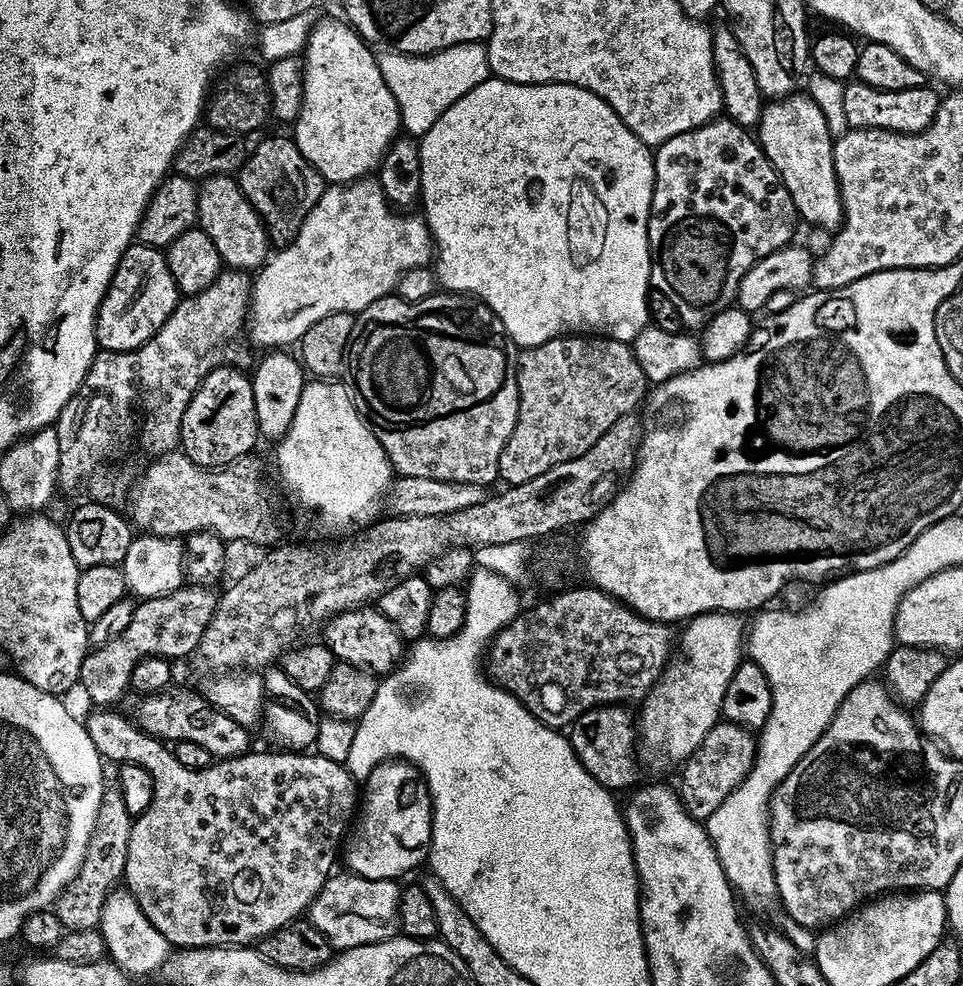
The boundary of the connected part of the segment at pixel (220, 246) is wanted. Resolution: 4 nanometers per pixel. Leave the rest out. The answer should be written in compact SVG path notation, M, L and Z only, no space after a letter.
M233 175L210 176L201 181L197 192L198 226L214 242L221 261L235 271L252 272L262 268L269 259L272 244L264 221L242 194L239 181Z

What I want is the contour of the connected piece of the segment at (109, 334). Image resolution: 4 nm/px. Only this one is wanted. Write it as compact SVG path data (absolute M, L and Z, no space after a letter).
M132 243L122 254L120 265L114 270L114 278L110 282L104 301L96 312L96 343L105 352L129 352L154 338L158 330L174 314L176 305L180 303L182 294L174 282L174 274L170 274L168 257L161 249L152 248L148 244Z

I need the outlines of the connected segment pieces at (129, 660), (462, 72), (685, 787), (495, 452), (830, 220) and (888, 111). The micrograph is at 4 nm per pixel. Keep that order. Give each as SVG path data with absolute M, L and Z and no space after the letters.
M189 583L164 597L141 599L135 605L132 620L124 630L100 647L93 647L82 662L79 687L93 700L93 705L116 704L130 688L136 664L148 656L175 661L175 656L192 656L215 612L217 593L203 584Z
M480 42L450 46L428 56L407 56L384 50L377 55L376 61L386 86L390 86L390 94L394 94L394 102L398 102L403 131L412 138L424 136L426 130L462 98L462 94L470 94L474 86L490 76L488 49Z
M725 720L714 725L679 769L678 795L687 812L697 818L712 816L714 810L718 810L718 806L722 806L722 802L726 802L726 798L730 798L733 790L750 774L752 763L756 760L757 743L749 729Z
M513 367L508 371L506 386L494 398L484 398L454 412L400 420L388 428L373 428L380 424L378 410L362 410L362 415L378 438L382 450L386 450L393 473L410 478L438 478L438 482L462 484L497 483L500 475L500 459L510 434L514 434L514 422L518 422L518 378Z
M793 94L779 102L765 103L758 125L758 143L794 198L796 215L808 224L835 230L841 227L844 207L832 157L833 133L828 133L824 112L808 96Z
M848 82L843 85L844 93L840 96L840 108L844 111L845 125L848 128L885 128L891 132L924 132L926 126L936 117L936 111L940 105L941 93L936 93L937 89L932 86L923 88L907 88L906 90L886 90L885 88L875 88L869 84L859 82Z

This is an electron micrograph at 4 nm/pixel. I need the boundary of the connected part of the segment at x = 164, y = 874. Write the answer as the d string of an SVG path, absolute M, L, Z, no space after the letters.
M92 710L88 720L83 721L84 728L90 734L90 742L98 749L116 747L117 761L126 764L137 764L146 769L154 782L154 798L150 806L132 821L130 830L130 846L126 854L126 866L122 877L123 883L133 898L137 900L146 918L160 931L177 949L196 947L226 947L228 945L252 946L271 936L279 928L287 928L289 924L299 921L307 913L304 905L304 888L317 888L319 891L333 873L336 856L343 845L345 836L355 819L360 803L360 786L349 774L343 763L332 761L326 754L314 755L304 750L283 750L284 752L255 752L249 750L243 756L232 756L228 760L217 759L202 770L194 770L190 766L182 766L178 762L175 751L165 741L151 736L140 729L139 724L128 720L120 713L107 716L107 711Z

